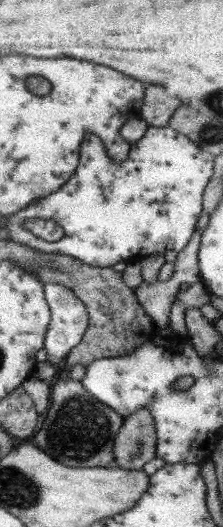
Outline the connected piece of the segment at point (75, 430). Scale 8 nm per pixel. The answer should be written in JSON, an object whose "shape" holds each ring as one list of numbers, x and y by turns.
{"shape":[[37,362,32,375,44,382,52,382,50,406,41,419,42,428,34,436,36,446,42,448,42,452,52,456,60,464,72,468,113,466,114,442,125,420,115,410,96,400,96,397,92,396,80,381,64,377,54,382,56,371,50,363]]}

